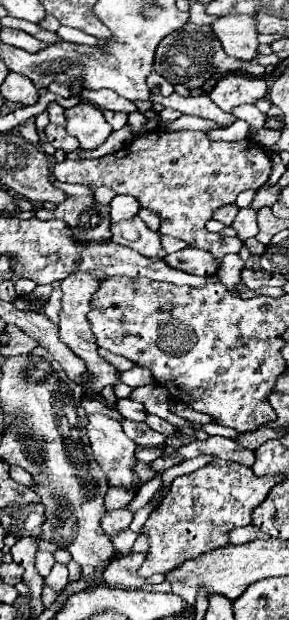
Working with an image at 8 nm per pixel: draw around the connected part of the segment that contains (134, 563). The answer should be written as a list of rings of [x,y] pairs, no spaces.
[[[129,554],[129,556],[117,556],[105,570],[103,570],[103,582],[111,588],[127,588],[137,590],[146,583],[160,584],[164,581],[163,574],[153,575],[149,579],[139,578],[137,570],[143,564],[145,554]]]

